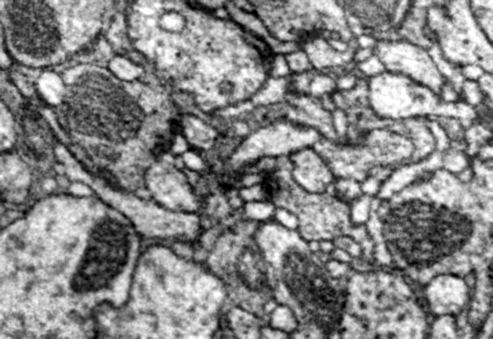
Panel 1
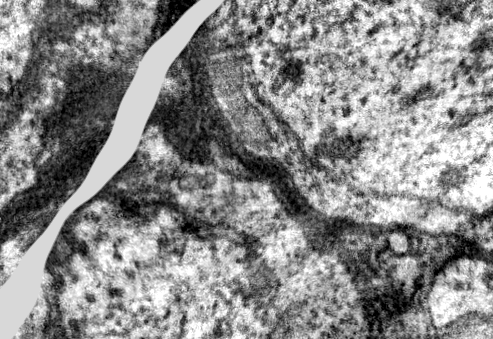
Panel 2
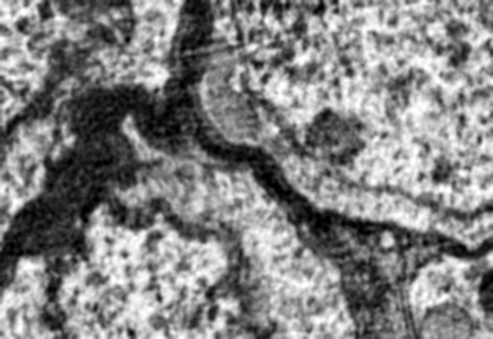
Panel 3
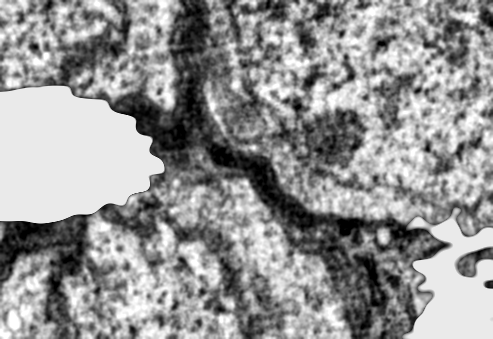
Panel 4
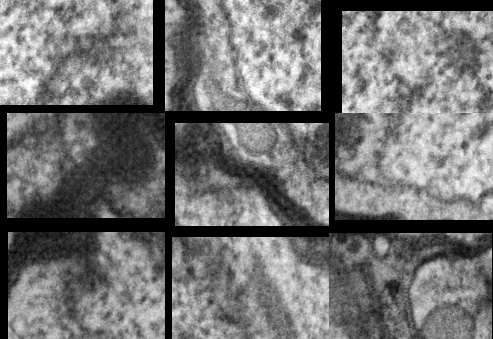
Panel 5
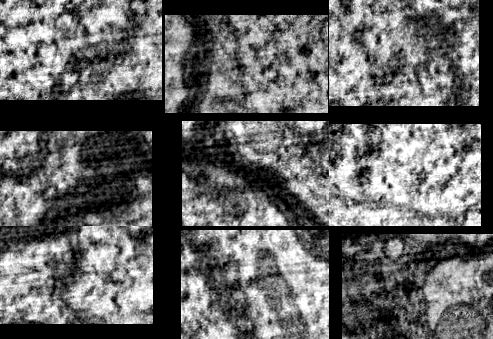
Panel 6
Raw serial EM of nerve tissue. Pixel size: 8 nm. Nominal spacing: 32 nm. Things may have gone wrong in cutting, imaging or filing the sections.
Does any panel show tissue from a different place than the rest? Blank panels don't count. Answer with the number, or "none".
1

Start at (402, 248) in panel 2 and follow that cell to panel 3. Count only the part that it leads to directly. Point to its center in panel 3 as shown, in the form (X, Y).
(388, 239)

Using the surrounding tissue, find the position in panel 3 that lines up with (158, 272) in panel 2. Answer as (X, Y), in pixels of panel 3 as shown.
(143, 264)

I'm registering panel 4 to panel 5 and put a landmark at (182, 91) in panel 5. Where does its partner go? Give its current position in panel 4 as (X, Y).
(190, 93)

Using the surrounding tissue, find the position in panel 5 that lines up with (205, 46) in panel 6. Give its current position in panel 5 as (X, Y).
(198, 30)

